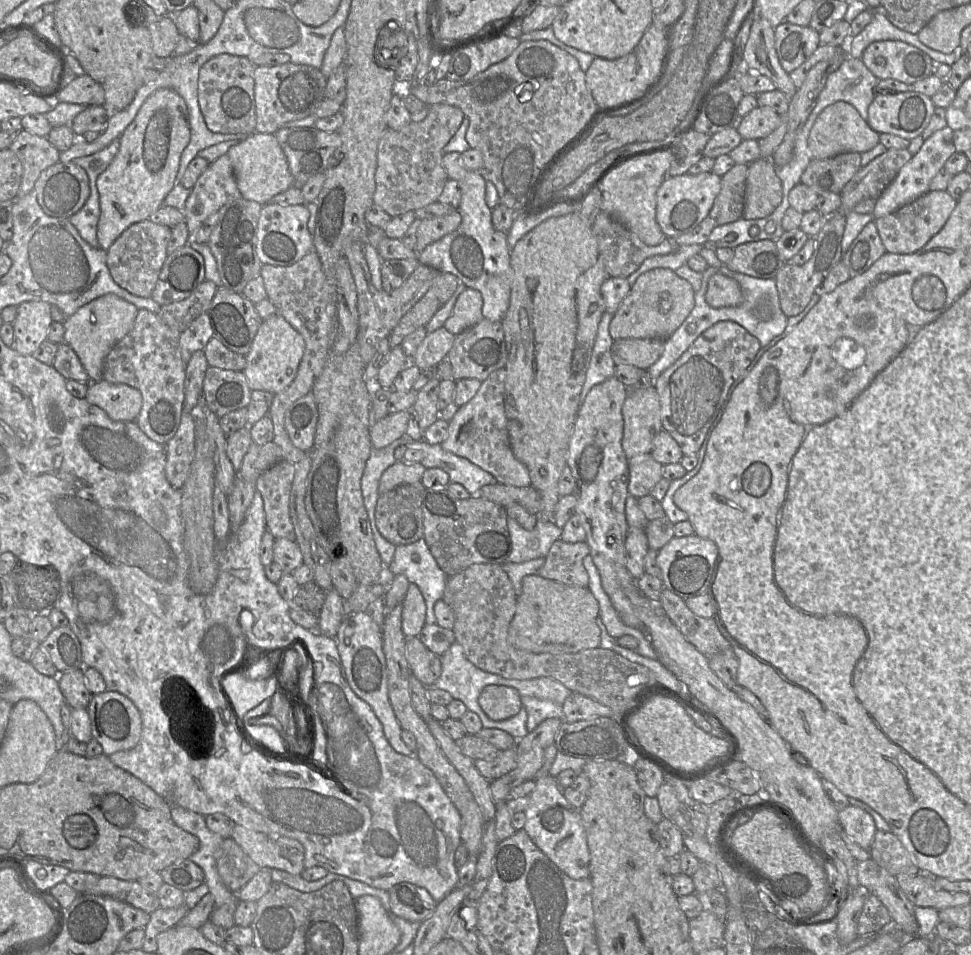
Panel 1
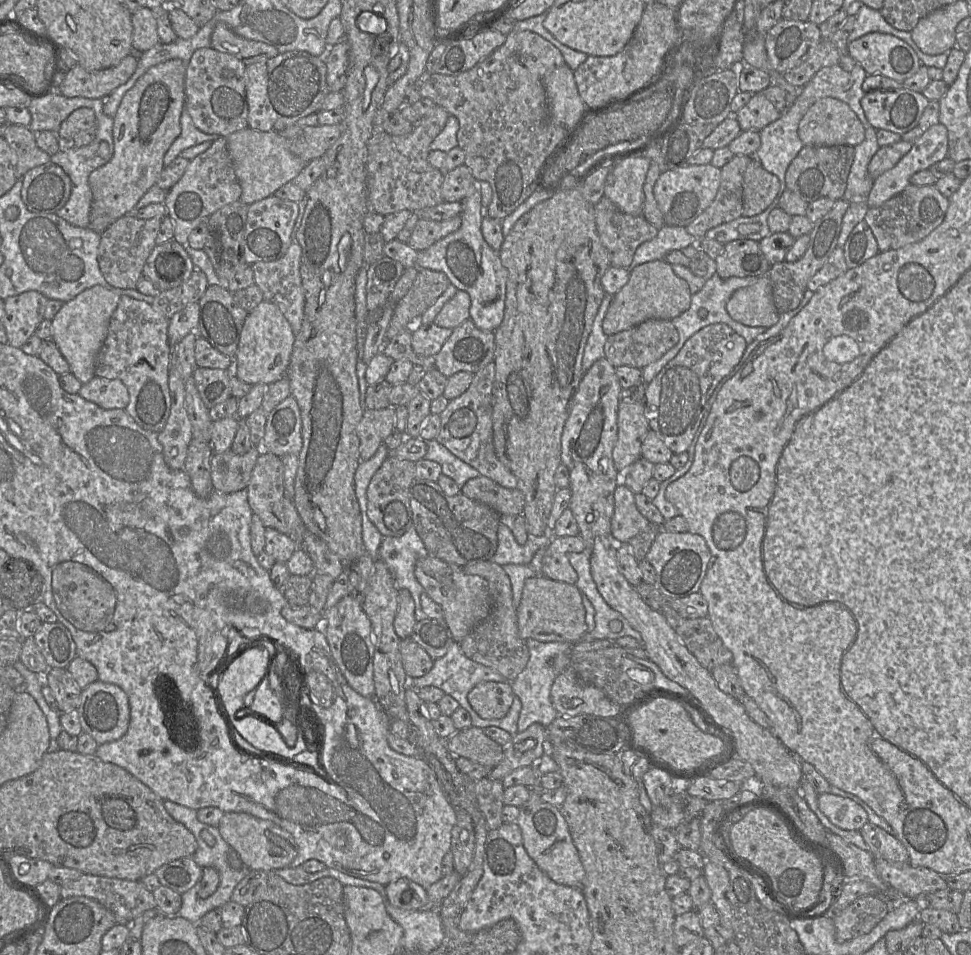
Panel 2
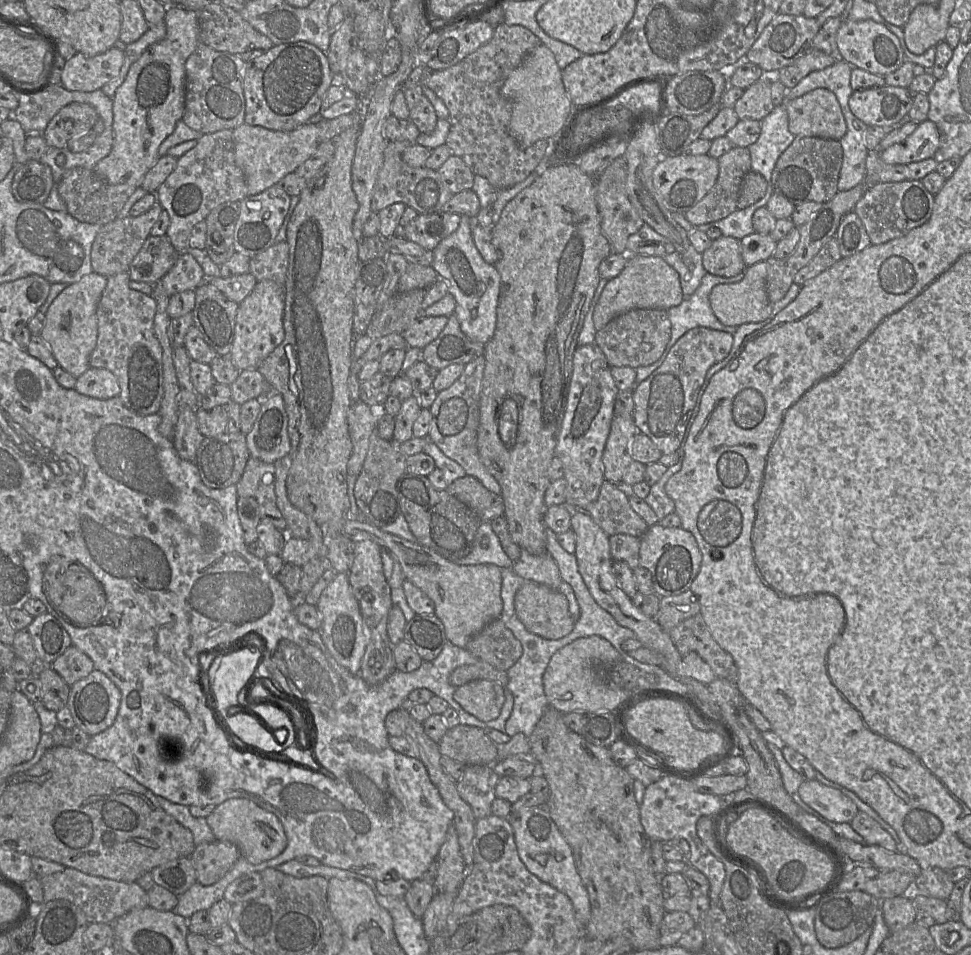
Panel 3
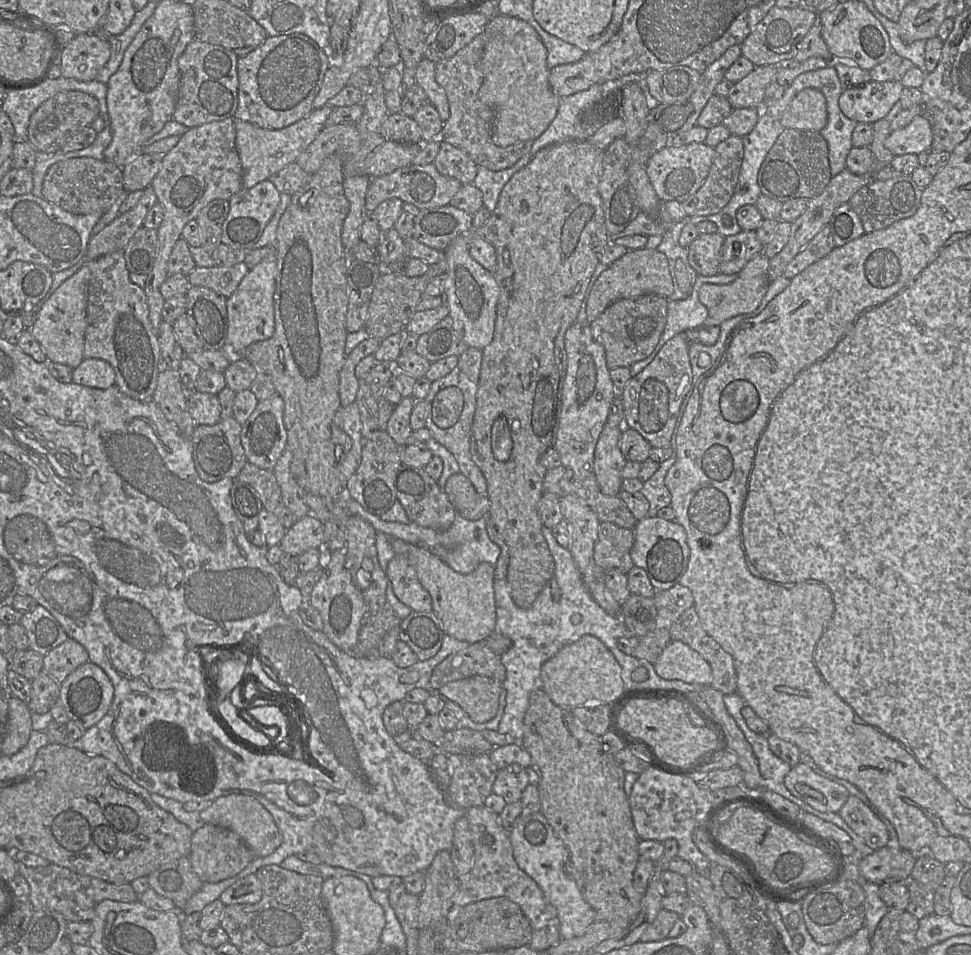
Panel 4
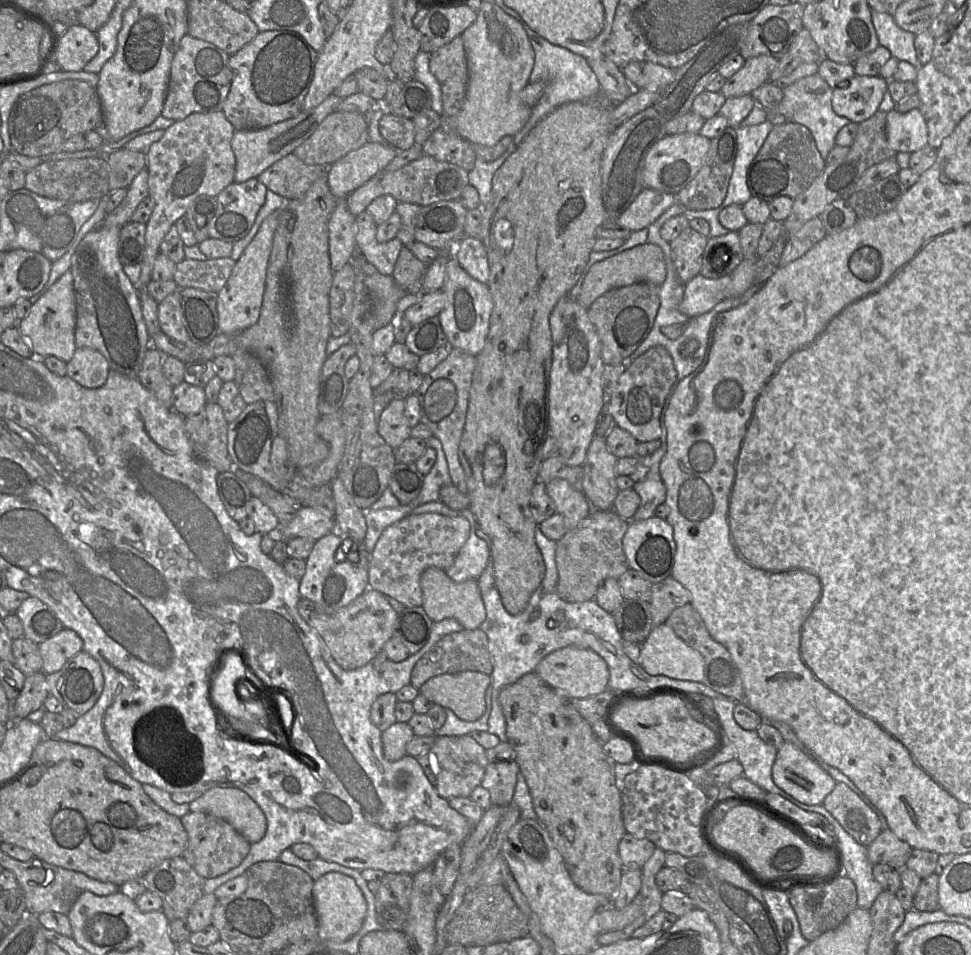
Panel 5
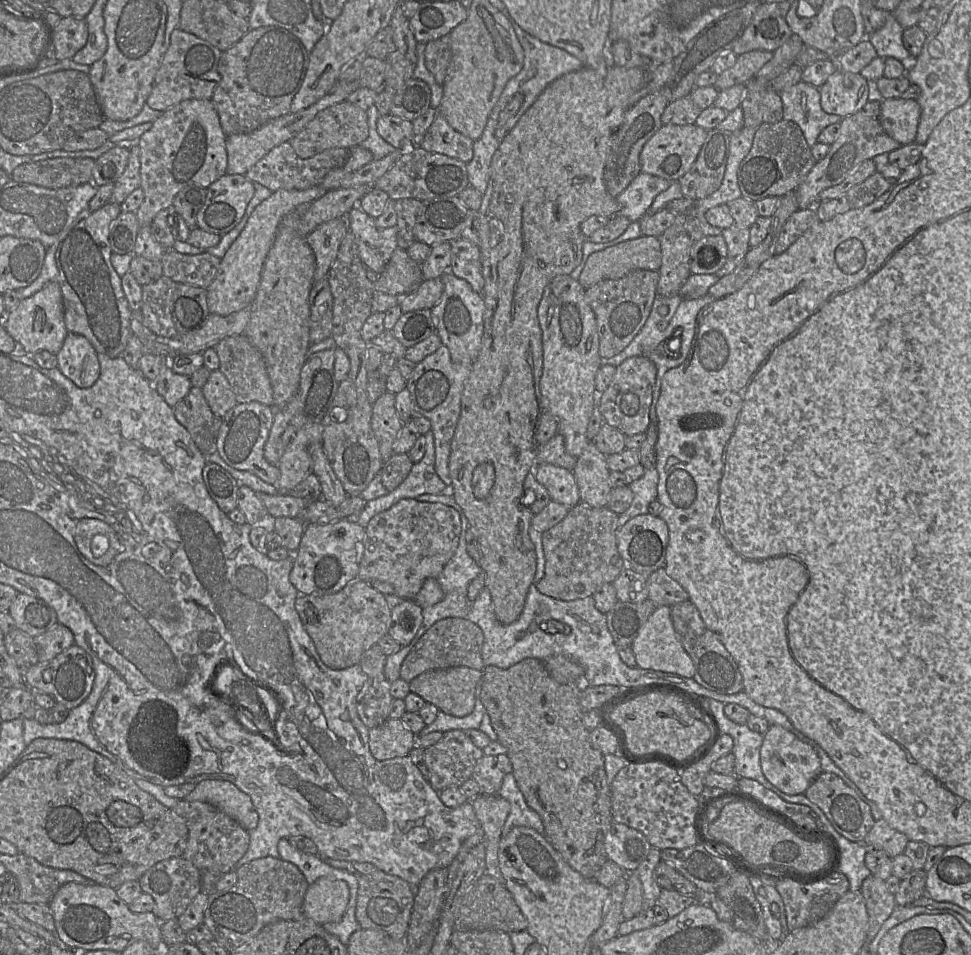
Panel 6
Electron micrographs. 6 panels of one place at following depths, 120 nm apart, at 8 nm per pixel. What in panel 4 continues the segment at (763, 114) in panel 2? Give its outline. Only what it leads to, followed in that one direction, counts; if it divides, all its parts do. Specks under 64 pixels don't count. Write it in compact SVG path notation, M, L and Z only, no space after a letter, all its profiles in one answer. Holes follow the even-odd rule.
M763 65L755 68L743 79L734 83L727 99L733 109L761 109L765 103L765 90L775 81L778 66Z

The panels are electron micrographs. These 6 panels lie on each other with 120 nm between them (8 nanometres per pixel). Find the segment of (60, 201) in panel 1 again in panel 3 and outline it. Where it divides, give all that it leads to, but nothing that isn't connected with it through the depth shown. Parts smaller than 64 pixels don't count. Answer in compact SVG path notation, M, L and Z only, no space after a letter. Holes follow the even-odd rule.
M28 160L15 173L11 191L19 202L44 204L54 185L49 166L39 160Z

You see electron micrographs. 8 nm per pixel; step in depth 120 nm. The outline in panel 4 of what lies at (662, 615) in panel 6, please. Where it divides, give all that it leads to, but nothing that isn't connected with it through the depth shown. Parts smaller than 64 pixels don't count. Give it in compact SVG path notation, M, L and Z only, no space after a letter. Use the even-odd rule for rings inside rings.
M671 639L653 666L665 680L680 680L699 686L709 686L712 681L710 664L679 640Z

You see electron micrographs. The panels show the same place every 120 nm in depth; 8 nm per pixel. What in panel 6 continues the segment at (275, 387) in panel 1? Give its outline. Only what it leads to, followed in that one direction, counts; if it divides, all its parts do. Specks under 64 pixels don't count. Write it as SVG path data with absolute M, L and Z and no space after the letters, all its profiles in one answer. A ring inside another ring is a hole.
M321 184L305 190L277 190L253 210L244 229L221 258L217 276L207 288L210 313L227 316L250 308L259 287L264 261L281 220L297 207L307 206L318 199L325 191Z

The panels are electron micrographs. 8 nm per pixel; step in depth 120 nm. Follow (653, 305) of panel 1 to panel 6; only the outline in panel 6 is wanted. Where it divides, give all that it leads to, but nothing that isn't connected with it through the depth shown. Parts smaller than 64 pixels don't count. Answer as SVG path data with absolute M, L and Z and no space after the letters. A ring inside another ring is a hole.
M641 235L593 252L585 262L579 283L586 290L606 279L620 279L634 270L659 271L661 246L657 237Z

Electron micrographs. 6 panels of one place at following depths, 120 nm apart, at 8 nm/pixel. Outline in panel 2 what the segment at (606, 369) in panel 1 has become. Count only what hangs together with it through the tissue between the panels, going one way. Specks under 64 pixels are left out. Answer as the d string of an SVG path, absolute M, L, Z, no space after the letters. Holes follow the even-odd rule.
M605 293L593 321L592 330L588 337L583 354L582 366L584 373L593 365L594 362L605 357L604 345L608 336L603 332L602 325L612 298L612 295Z

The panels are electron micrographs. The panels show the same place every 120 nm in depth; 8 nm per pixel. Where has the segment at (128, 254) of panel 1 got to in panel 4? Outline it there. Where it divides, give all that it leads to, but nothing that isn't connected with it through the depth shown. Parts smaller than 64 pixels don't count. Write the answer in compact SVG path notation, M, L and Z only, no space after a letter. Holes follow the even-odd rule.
M150 186L144 189L135 207L118 215L115 220L92 236L86 260L95 260L117 251L124 252L137 230L144 226L147 213L157 202L153 188Z

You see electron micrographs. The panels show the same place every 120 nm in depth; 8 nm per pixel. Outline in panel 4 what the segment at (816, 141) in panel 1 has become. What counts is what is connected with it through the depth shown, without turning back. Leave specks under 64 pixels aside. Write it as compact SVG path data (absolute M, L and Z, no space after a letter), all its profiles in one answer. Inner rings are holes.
M816 88L803 89L793 98L779 120L787 129L820 133L828 120L825 96Z

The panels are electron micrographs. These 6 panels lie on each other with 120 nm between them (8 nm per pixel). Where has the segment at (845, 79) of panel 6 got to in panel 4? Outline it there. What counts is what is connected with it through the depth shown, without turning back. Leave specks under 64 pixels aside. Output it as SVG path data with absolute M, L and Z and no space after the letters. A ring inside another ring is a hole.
M872 80L844 89L839 97L839 107L849 119L872 125L887 116L899 101L903 88L898 80Z

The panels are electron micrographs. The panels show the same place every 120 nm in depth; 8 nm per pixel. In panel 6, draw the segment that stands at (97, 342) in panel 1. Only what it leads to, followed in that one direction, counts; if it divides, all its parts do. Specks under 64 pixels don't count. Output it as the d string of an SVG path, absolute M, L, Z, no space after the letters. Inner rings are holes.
M57 281L48 283L32 296L20 300L18 306L6 312L2 323L15 340L16 347L22 346L28 355L46 350L56 355L62 348L68 330L64 320L63 297Z

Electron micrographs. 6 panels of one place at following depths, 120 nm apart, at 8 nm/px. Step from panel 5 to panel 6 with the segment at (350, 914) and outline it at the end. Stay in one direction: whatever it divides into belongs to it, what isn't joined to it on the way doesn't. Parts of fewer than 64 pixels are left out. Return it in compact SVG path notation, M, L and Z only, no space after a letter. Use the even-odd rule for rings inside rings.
M322 877L306 891L304 916L319 925L339 922L349 904L350 890L347 883L333 877Z

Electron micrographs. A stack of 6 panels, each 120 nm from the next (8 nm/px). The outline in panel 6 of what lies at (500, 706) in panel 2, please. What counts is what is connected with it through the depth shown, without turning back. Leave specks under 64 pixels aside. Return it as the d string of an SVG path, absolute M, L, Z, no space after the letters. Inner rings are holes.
M453 667L425 672L409 682L412 693L436 706L440 711L455 717L464 717L473 712L476 701L476 688L482 679L483 671L469 667Z

